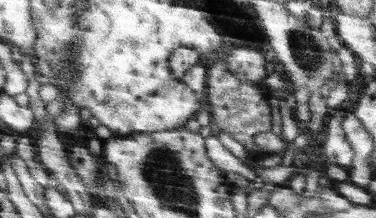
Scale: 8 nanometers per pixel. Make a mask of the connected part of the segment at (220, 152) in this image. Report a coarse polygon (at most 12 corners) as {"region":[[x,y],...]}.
{"region":[[217,136],[206,138],[206,154],[218,168],[237,172],[259,185],[256,173],[224,148]]}

